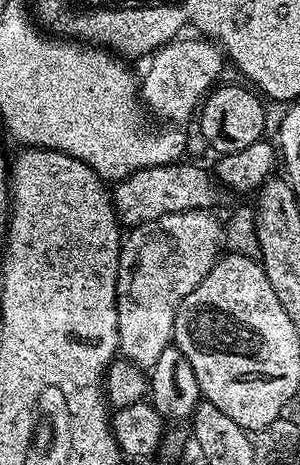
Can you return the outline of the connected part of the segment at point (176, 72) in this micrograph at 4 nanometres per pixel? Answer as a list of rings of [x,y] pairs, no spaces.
[[[188,36],[173,38],[151,55],[148,75],[138,86],[145,107],[168,124],[184,124],[191,114],[193,117],[209,91],[221,81],[220,73],[226,67],[226,58],[219,45],[203,36],[184,37]]]

